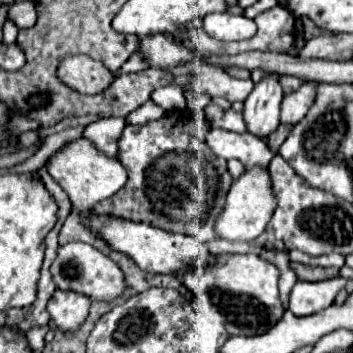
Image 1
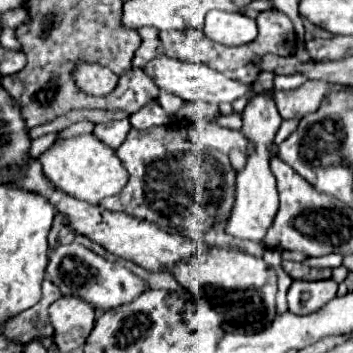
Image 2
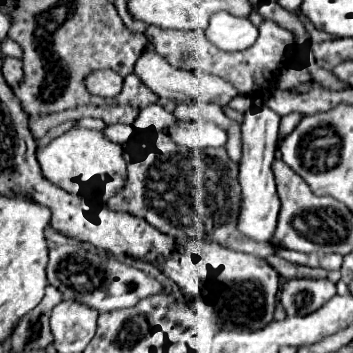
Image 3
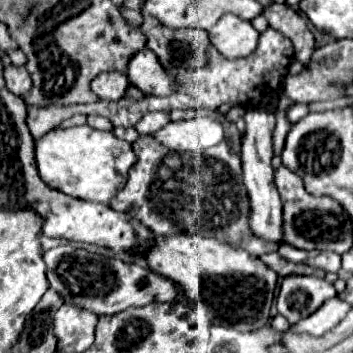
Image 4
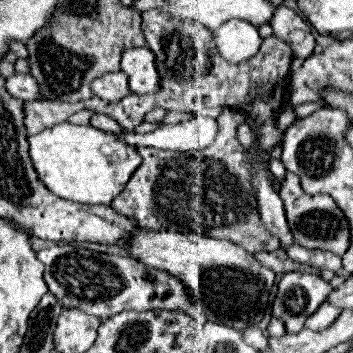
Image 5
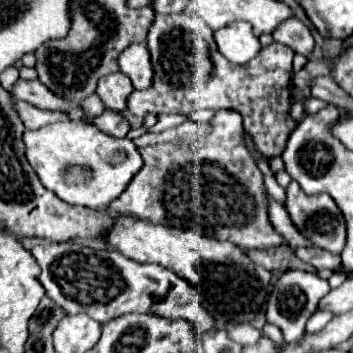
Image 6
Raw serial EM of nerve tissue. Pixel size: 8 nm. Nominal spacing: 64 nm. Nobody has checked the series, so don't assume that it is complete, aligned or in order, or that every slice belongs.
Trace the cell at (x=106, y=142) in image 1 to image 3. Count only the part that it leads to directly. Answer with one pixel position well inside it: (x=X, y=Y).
(x=118, y=134)

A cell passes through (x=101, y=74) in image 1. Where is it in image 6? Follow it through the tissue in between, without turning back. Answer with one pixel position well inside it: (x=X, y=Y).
(x=114, y=90)

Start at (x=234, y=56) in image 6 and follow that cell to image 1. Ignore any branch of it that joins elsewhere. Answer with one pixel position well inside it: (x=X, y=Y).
(x=223, y=26)

